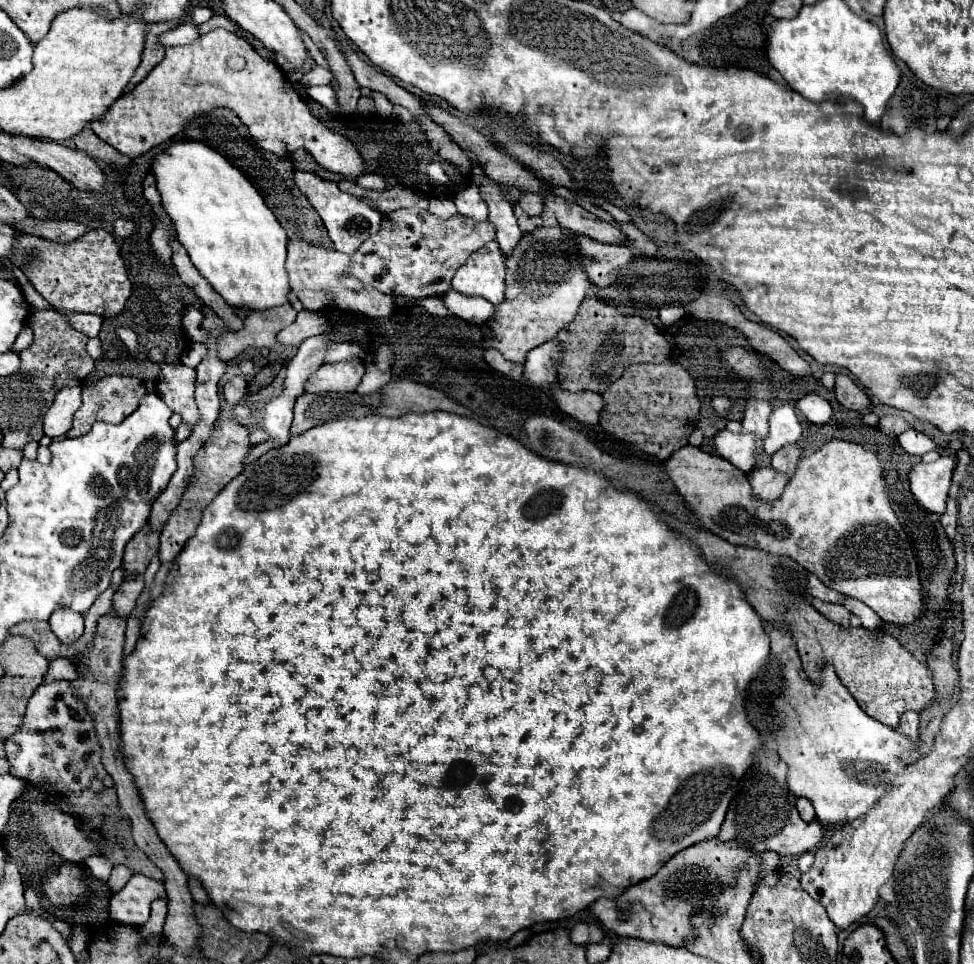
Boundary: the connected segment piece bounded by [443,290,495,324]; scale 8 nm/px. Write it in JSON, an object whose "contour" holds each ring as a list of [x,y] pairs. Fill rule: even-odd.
{"contour":[[[449,290],[443,296],[443,302],[455,316],[473,324],[487,322],[495,312],[495,306],[491,302],[485,302],[485,298],[465,298],[461,294],[455,294],[455,290]]]}

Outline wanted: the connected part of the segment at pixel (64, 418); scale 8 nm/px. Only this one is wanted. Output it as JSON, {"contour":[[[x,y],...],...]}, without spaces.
{"contour":[[[63,388],[57,392],[51,408],[43,418],[45,436],[57,438],[65,436],[71,428],[71,418],[81,406],[81,388]]]}

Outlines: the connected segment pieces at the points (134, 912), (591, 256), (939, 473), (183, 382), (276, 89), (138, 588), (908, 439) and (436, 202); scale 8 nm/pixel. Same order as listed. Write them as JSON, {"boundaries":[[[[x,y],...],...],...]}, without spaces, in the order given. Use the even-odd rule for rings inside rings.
{"boundaries":[[[[133,874],[133,878],[127,882],[127,886],[113,894],[111,896],[111,918],[115,918],[117,922],[125,922],[125,924],[135,924],[139,926],[141,924],[141,918],[147,918],[149,916],[149,904],[157,898],[157,896],[163,896],[163,882],[157,882],[157,880],[151,880],[151,878],[145,878],[141,874]]],[[[577,234],[577,246],[581,252],[581,266],[587,280],[597,288],[607,288],[619,280],[619,272],[625,272],[631,264],[633,250],[625,244],[601,244],[589,236]]],[[[941,456],[931,464],[919,462],[913,466],[913,470],[909,472],[911,492],[925,510],[933,514],[945,512],[953,468],[955,462],[951,456]]],[[[163,366],[157,380],[157,394],[173,412],[179,412],[183,422],[187,422],[189,426],[197,422],[197,406],[193,400],[195,392],[193,378],[195,378],[193,368]]],[[[213,28],[201,34],[193,44],[169,48],[153,72],[129,94],[123,94],[109,108],[109,114],[95,120],[91,128],[121,154],[137,158],[165,140],[171,140],[183,132],[191,120],[215,108],[233,110],[263,150],[289,156],[297,148],[305,148],[325,170],[343,176],[363,174],[363,160],[351,140],[327,130],[309,112],[283,70],[263,60],[241,36],[225,28]],[[231,54],[239,54],[247,60],[243,70],[235,72],[227,66]]],[[[137,576],[137,578],[125,578],[121,588],[115,592],[113,596],[113,610],[121,616],[121,618],[129,618],[133,608],[135,608],[135,602],[139,598],[139,594],[143,592],[145,584],[143,584],[143,578]]],[[[913,428],[907,430],[907,432],[903,432],[903,434],[899,436],[899,444],[901,444],[909,454],[915,454],[915,456],[921,456],[921,454],[925,454],[925,452],[929,452],[929,450],[935,448],[935,444],[933,444],[931,438],[927,438],[925,434],[921,434],[921,432],[913,430]]],[[[433,198],[429,202],[429,210],[441,220],[447,220],[447,218],[451,218],[457,212],[457,208],[455,208],[451,198]]]]}

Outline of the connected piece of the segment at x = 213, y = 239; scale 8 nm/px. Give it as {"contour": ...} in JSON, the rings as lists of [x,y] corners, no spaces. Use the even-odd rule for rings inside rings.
{"contour":[[[175,142],[161,152],[153,162],[157,188],[161,190],[161,204],[177,230],[177,240],[187,250],[193,266],[213,286],[217,294],[233,308],[249,312],[263,312],[275,306],[289,304],[289,274],[285,270],[287,234],[277,222],[275,214],[265,206],[257,188],[221,154],[201,146],[199,142]]]}

